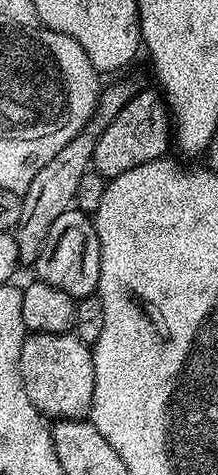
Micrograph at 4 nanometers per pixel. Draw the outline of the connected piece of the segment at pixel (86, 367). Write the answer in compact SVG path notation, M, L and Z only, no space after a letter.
M30 333L20 351L20 375L28 391L28 399L38 408L38 412L50 419L82 419L92 407L92 395L96 387L94 355L88 346L69 333Z

